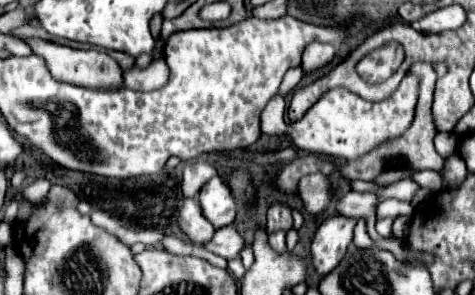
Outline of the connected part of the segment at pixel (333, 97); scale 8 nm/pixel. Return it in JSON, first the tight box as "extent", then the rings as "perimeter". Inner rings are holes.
{"extent":[288,74,418,160],"perimeter":[[[406,74],[398,90],[382,102],[368,102],[350,90],[332,88],[306,112],[302,120],[288,128],[288,134],[292,136],[294,144],[304,152],[354,160],[374,150],[384,140],[400,136],[414,120],[416,102],[418,102],[418,80],[412,74]]]}

